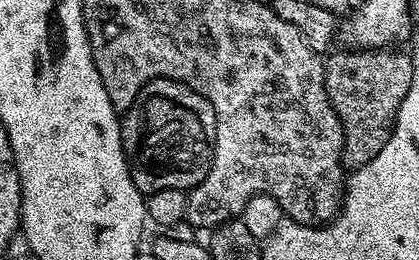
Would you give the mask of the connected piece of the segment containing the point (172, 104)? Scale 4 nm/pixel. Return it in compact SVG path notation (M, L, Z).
M151 80L137 94L130 108L122 113L119 126L123 135L123 153L131 165L131 177L137 190L150 194L157 190L182 188L190 190L199 185L209 174L215 157L215 115L213 106L201 94L179 80Z

